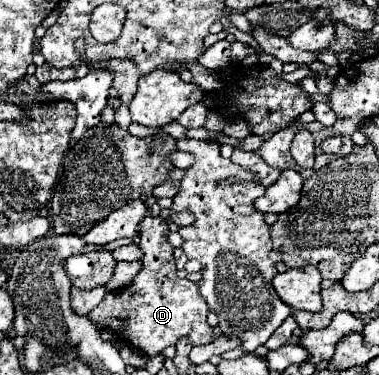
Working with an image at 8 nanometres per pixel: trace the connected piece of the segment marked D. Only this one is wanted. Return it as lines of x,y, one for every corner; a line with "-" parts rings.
145,217
139,225
139,247
143,249
143,267
123,291
111,291
87,315
99,329
111,329
121,335
125,345
133,345
145,355
159,355
165,347
175,345
179,339
189,339
193,345
205,345
213,339
207,325
207,303
199,295
199,287
189,279
175,275
173,247
167,243
169,227
161,217

